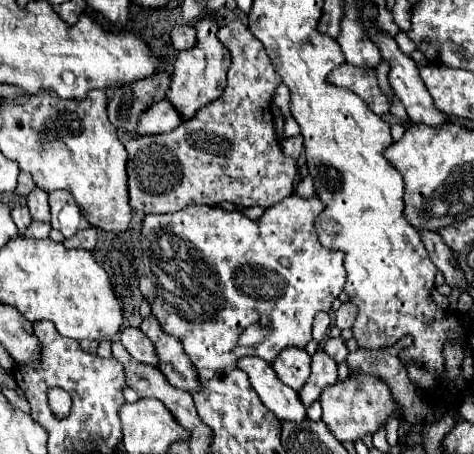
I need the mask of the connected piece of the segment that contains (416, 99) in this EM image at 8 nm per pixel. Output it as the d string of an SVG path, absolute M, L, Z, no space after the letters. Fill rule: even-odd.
M371 26L371 40L379 46L383 58L389 60L389 64L391 64L389 84L391 84L391 88L393 88L393 94L395 94L395 96L401 100L401 104L405 106L409 120L411 120L411 122L417 122L417 124L435 126L435 128L437 128L437 126L443 126L443 124L449 124L449 122L451 122L449 116L443 114L441 110L437 110L437 108L433 106L433 100L431 100L431 96L427 94L425 84L421 82L421 76L419 76L419 68L417 68L417 64L397 48L395 40L389 38L389 36L385 36L385 34L379 34L379 32L375 30L375 26Z

